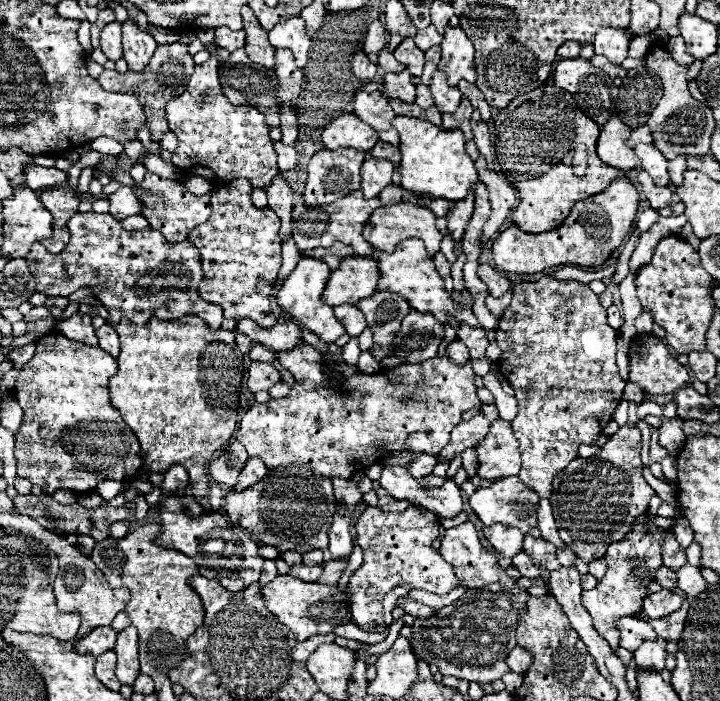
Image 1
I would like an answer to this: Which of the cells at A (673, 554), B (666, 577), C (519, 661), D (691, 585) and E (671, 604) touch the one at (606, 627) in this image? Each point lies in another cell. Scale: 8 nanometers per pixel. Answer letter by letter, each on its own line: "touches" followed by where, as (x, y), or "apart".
A: touches (661, 546)
B: touches (655, 572)
C: apart
D: apart
E: touches (643, 602)

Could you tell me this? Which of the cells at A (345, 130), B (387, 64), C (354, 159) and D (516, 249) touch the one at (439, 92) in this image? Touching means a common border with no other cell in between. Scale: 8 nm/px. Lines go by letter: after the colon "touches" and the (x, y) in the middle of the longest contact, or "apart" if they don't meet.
A: apart
B: apart
C: apart
D: apart

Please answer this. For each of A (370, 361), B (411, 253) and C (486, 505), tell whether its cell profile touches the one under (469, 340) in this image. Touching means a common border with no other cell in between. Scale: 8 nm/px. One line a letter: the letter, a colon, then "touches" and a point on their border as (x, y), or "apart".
A: apart
B: touches (470, 324)
C: apart

